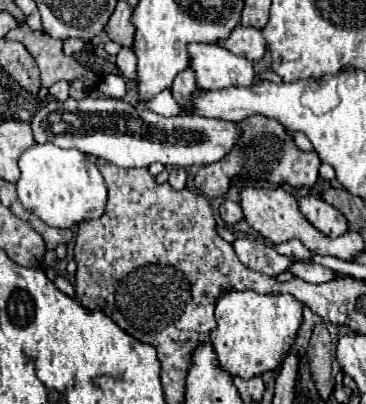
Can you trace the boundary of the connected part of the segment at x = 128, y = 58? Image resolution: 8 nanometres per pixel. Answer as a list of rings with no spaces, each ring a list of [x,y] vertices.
[[[122,48],[120,54],[116,56],[116,64],[118,64],[122,76],[126,74],[128,80],[136,80],[136,54],[134,54],[134,50]]]

